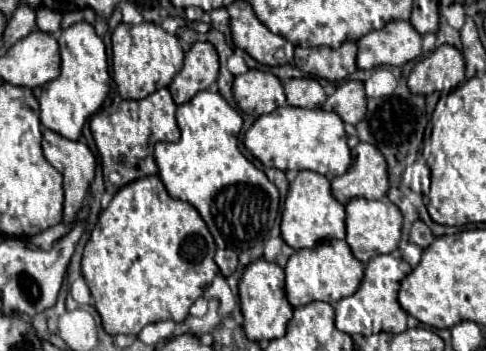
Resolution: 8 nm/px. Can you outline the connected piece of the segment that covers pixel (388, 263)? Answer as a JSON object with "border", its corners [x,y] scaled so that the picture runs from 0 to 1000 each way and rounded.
{"border":[[[778,726],[757,744],[749,766],[749,795],[737,829],[720,846],[708,846],[691,863],[691,932],[704,949],[728,954],[765,954],[782,946],[827,949],[835,943],[840,892],[819,863],[819,823],[823,801],[831,795],[848,764],[833,744],[823,744],[811,726]]]}

